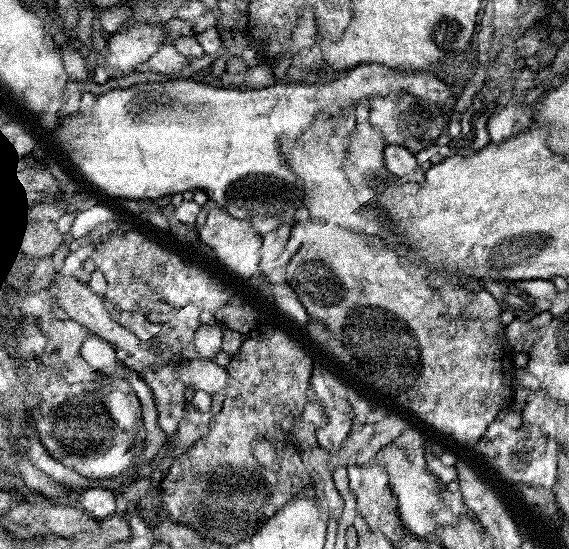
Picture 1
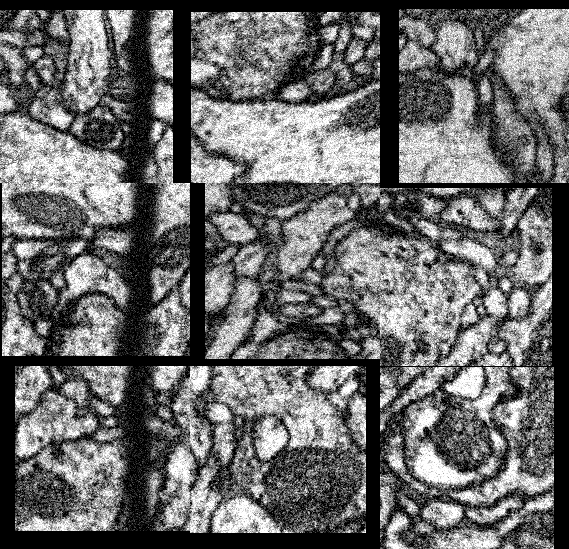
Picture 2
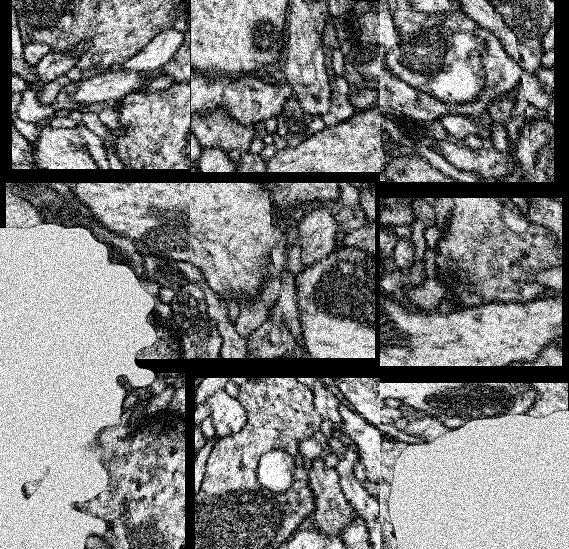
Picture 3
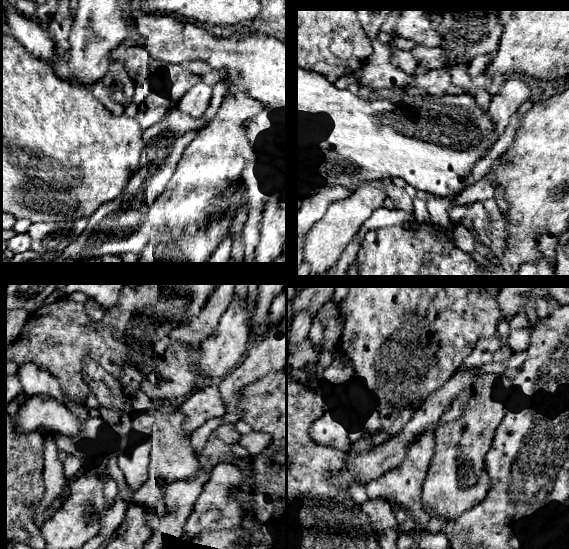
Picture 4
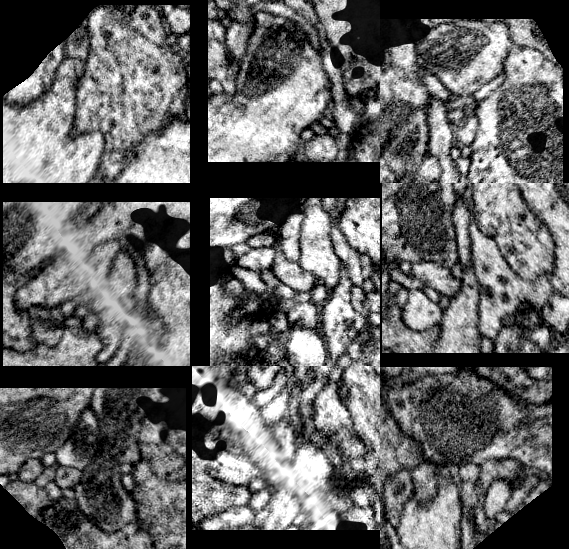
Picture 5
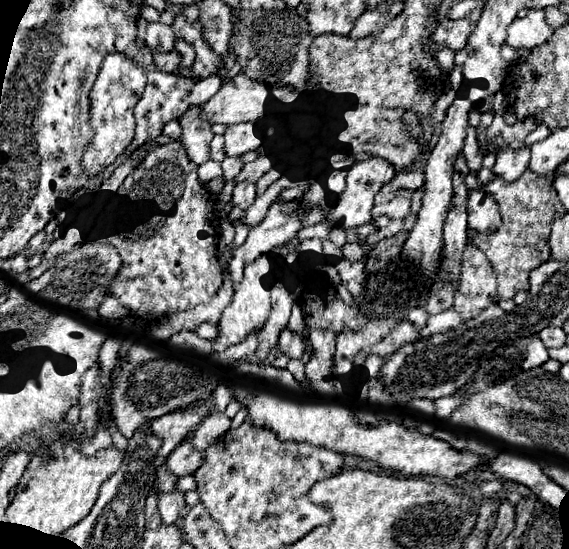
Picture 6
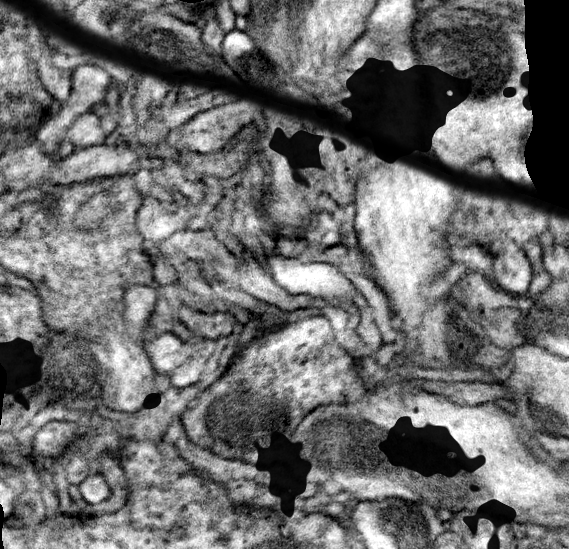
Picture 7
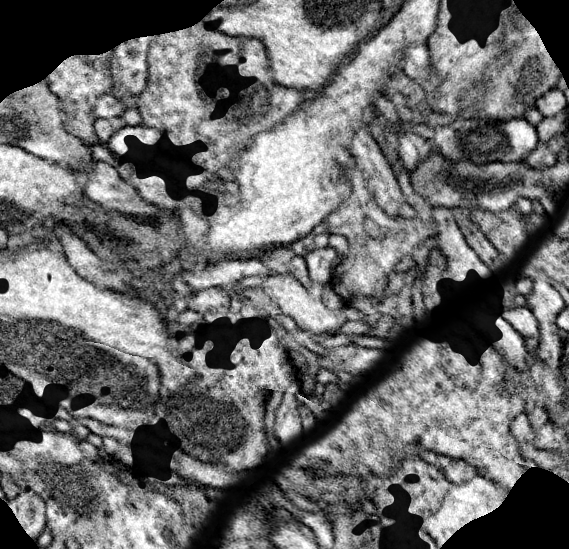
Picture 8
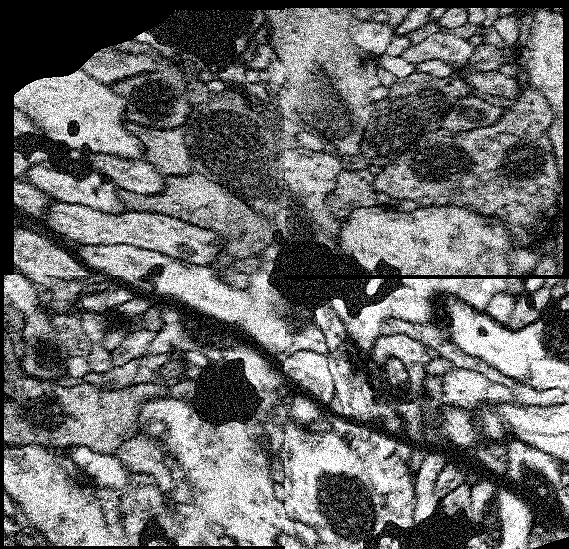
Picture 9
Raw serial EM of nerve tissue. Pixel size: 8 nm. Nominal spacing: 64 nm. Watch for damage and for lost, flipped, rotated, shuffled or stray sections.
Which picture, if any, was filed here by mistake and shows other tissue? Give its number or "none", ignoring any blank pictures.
9

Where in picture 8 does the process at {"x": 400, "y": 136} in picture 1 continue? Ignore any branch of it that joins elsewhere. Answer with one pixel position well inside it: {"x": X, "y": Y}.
{"x": 363, "y": 151}

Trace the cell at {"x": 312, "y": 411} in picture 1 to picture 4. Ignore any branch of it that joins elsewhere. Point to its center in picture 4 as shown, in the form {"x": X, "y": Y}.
{"x": 254, "y": 443}

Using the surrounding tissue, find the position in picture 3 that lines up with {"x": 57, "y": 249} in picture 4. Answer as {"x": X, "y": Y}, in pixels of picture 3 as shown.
{"x": 168, "y": 283}

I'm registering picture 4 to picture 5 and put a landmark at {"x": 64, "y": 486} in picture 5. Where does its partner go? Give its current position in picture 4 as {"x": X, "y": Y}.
{"x": 11, "y": 249}

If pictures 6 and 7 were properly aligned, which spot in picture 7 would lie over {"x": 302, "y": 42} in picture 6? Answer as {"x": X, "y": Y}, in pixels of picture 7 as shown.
{"x": 56, "y": 337}

